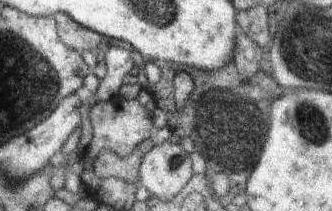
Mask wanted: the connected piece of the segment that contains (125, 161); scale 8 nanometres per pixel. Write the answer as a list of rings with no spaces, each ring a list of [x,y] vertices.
[[[152,136],[140,142],[134,150],[124,158],[115,151],[102,150],[94,160],[94,171],[99,178],[118,177],[126,183],[139,186],[139,166],[143,157],[154,146]]]

